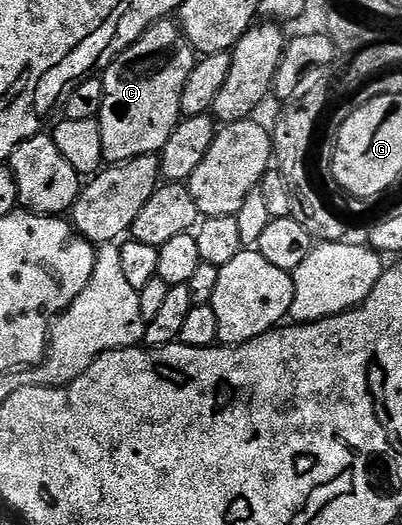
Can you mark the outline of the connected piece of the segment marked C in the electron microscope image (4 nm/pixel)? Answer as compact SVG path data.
M174 19L150 24L108 68L102 69L105 102L97 117L101 126L103 158L108 165L121 164L138 156L162 153L169 134L181 119L181 90L193 74L197 53Z

